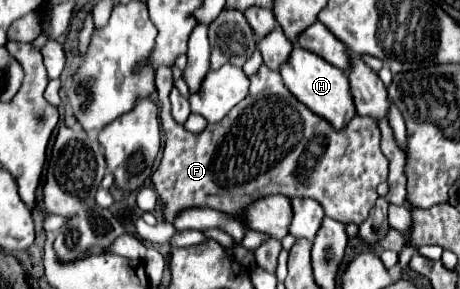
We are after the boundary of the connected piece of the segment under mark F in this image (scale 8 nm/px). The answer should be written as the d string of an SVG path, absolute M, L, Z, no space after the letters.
M261 65L259 71L249 77L249 81L251 81L249 95L237 107L233 107L233 111L229 111L229 115L225 115L221 123L207 125L201 133L191 133L171 117L171 103L169 103L169 93L173 89L171 67L159 67L155 71L155 85L161 103L159 115L165 131L165 149L163 159L151 179L159 195L159 203L165 211L165 219L173 223L181 211L193 207L213 207L241 219L247 213L249 203L255 201L255 195L257 199L267 195L287 195L287 197L315 199L317 203L323 205L327 217L333 217L335 221L341 223L361 225L379 197L377 185L387 181L387 159L379 147L381 133L375 121L357 115L345 129L335 131L325 119L313 115L301 101L293 97L293 93L283 85L279 71L271 71L269 67Z

